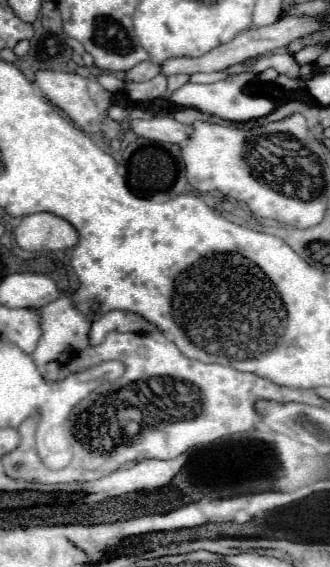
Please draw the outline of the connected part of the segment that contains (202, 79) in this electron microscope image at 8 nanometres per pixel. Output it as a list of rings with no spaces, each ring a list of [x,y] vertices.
[[[218,71],[218,73],[196,73],[190,77],[192,83],[214,83],[214,81],[220,81],[220,79],[226,79],[228,75],[224,71]]]

